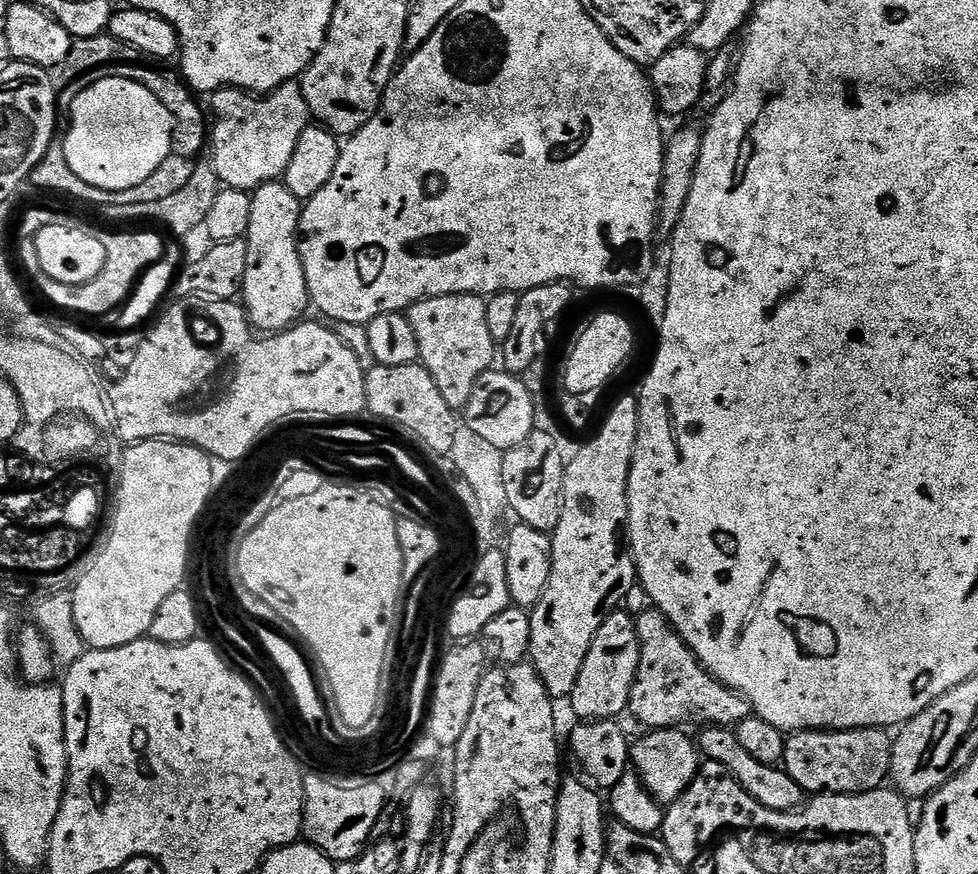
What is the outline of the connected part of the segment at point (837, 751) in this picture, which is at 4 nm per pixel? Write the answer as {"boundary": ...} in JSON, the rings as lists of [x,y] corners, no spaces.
{"boundary":[[[851,728],[841,732],[794,732],[785,739],[782,767],[790,778],[794,778],[794,782],[798,782],[798,786],[804,788],[805,793],[853,796],[881,787],[889,779],[892,771],[892,741],[893,737],[882,728]]]}

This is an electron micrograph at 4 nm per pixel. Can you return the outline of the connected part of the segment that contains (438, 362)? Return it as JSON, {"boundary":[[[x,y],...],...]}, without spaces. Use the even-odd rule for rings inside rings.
{"boundary":[[[463,292],[420,300],[406,312],[418,338],[419,363],[424,365],[430,378],[434,378],[446,406],[457,410],[462,410],[470,402],[470,394],[474,394],[478,378],[482,378],[482,374],[498,360],[498,346],[494,338],[490,338],[486,323],[487,305],[485,297]]]}

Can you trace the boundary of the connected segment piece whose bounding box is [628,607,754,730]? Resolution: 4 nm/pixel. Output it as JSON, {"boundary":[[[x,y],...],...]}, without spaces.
{"boundary":[[[647,608],[643,613],[637,615],[636,625],[638,626],[640,657],[638,658],[638,674],[630,690],[628,712],[638,723],[645,724],[645,729],[679,729],[681,726],[688,726],[684,724],[700,724],[699,726],[715,726],[732,730],[737,724],[749,720],[754,715],[747,698],[730,690],[700,665],[698,658],[690,650],[690,646],[686,646],[686,642],[676,633],[672,623],[657,608]]]}

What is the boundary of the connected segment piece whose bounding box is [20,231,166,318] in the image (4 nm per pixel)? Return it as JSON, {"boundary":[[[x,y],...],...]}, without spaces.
{"boundary":[[[103,232],[99,233],[102,246],[106,246],[106,262],[98,274],[85,284],[63,284],[38,266],[38,250],[35,239],[31,235],[24,236],[20,240],[20,264],[24,272],[36,283],[36,288],[52,304],[65,308],[68,312],[81,312],[84,316],[107,317],[109,312],[123,306],[124,301],[132,295],[141,276],[152,267],[153,264],[163,260],[166,255],[164,240],[156,232]]]}

